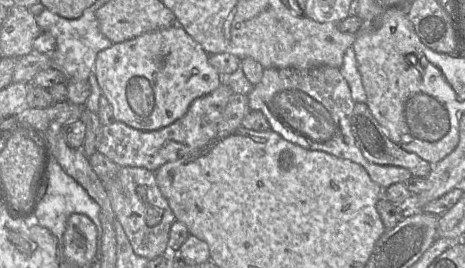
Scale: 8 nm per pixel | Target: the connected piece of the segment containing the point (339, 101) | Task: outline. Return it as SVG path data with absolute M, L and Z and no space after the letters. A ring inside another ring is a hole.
M326 65L309 69L264 68L262 79L248 94L248 100L251 111L261 111L266 116L270 130L305 149L324 151L360 164L383 190L412 177L406 168L375 164L364 157L351 128L355 102L339 68Z

